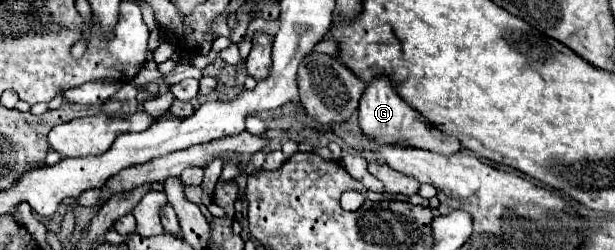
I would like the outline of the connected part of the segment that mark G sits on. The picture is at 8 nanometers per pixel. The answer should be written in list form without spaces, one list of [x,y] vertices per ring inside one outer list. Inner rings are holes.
[[[386,74],[372,78],[364,88],[364,94],[360,98],[360,128],[364,130],[364,134],[372,136],[378,142],[400,142],[400,144],[410,144],[432,152],[440,152],[440,154],[454,154],[462,148],[462,144],[456,138],[446,138],[444,132],[438,132],[432,124],[428,124],[422,118],[418,110],[406,104],[400,98],[400,94],[396,94],[396,88],[390,76]]]

